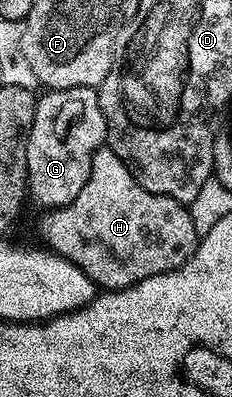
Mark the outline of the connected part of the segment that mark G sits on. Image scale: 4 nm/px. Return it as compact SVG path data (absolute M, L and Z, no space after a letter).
M55 88L42 93L37 101L35 118L27 142L27 192L35 203L42 204L45 210L52 210L71 203L75 194L83 190L87 178L91 178L91 160L106 143L109 127L97 97L97 88Z

